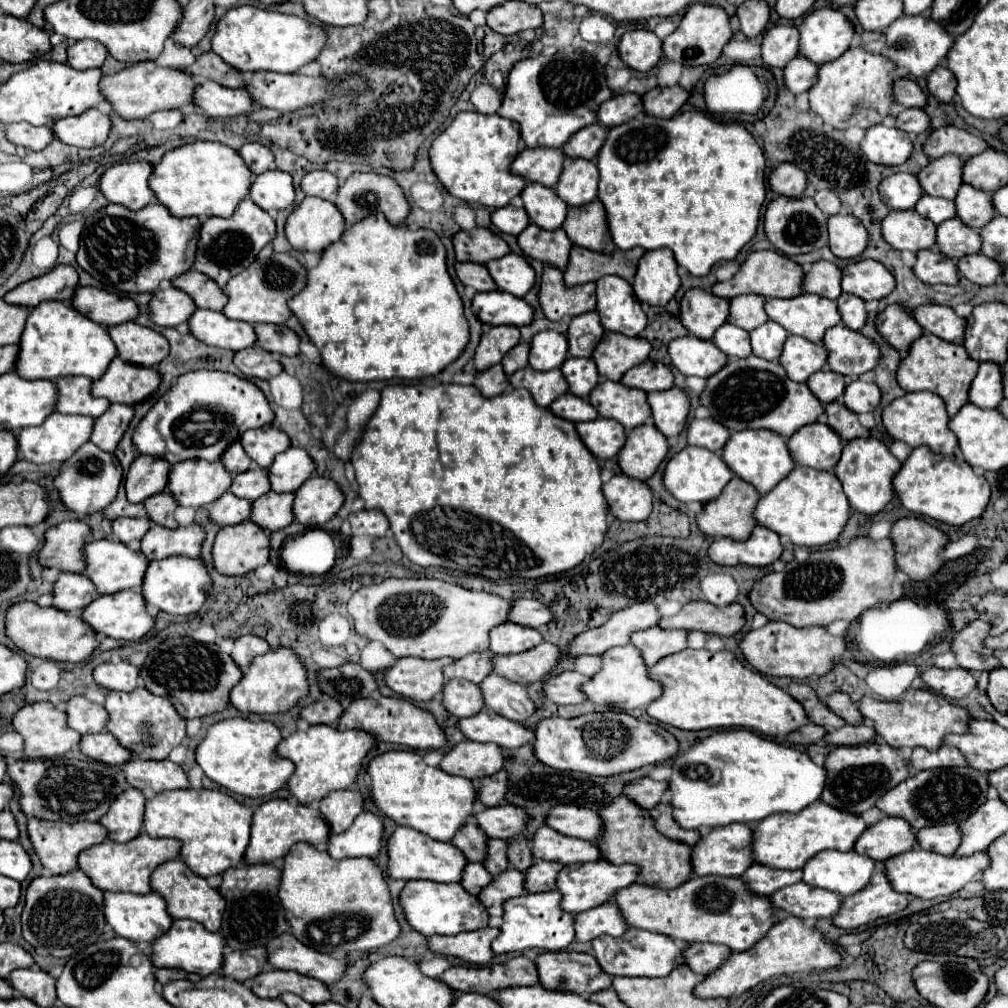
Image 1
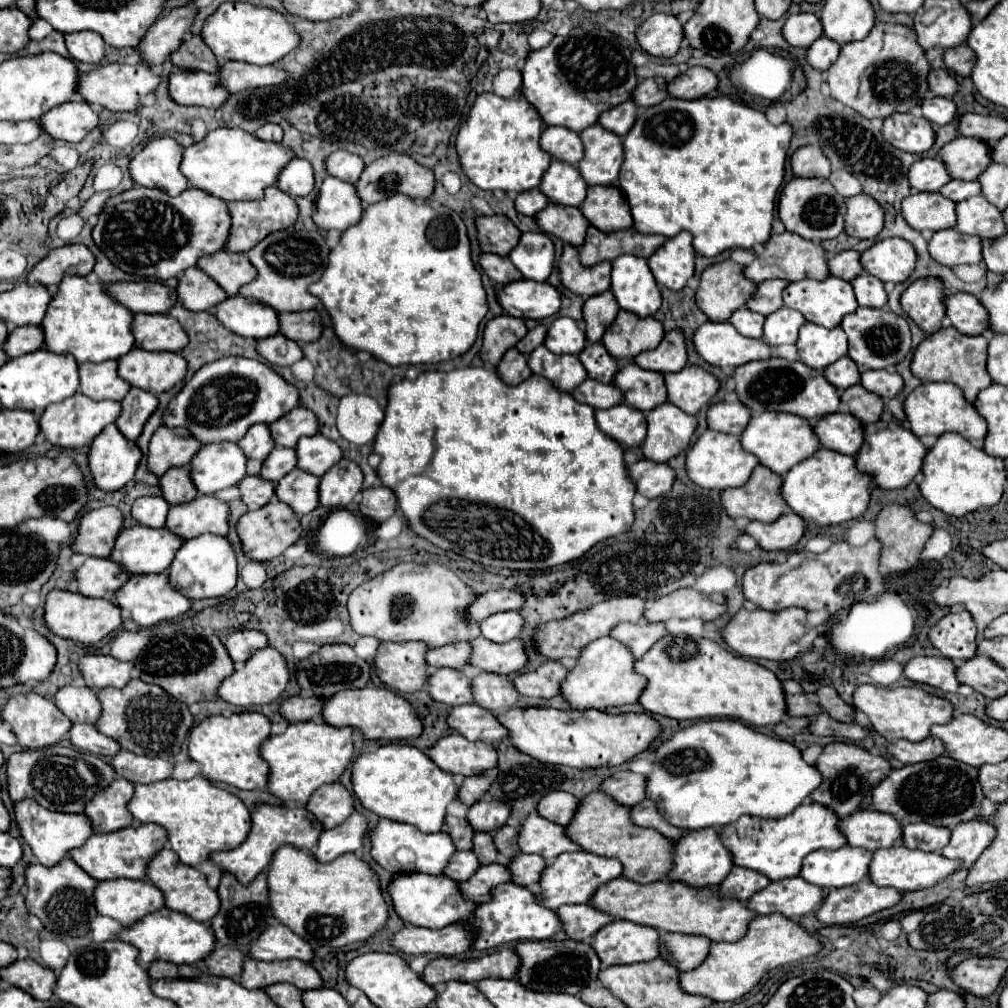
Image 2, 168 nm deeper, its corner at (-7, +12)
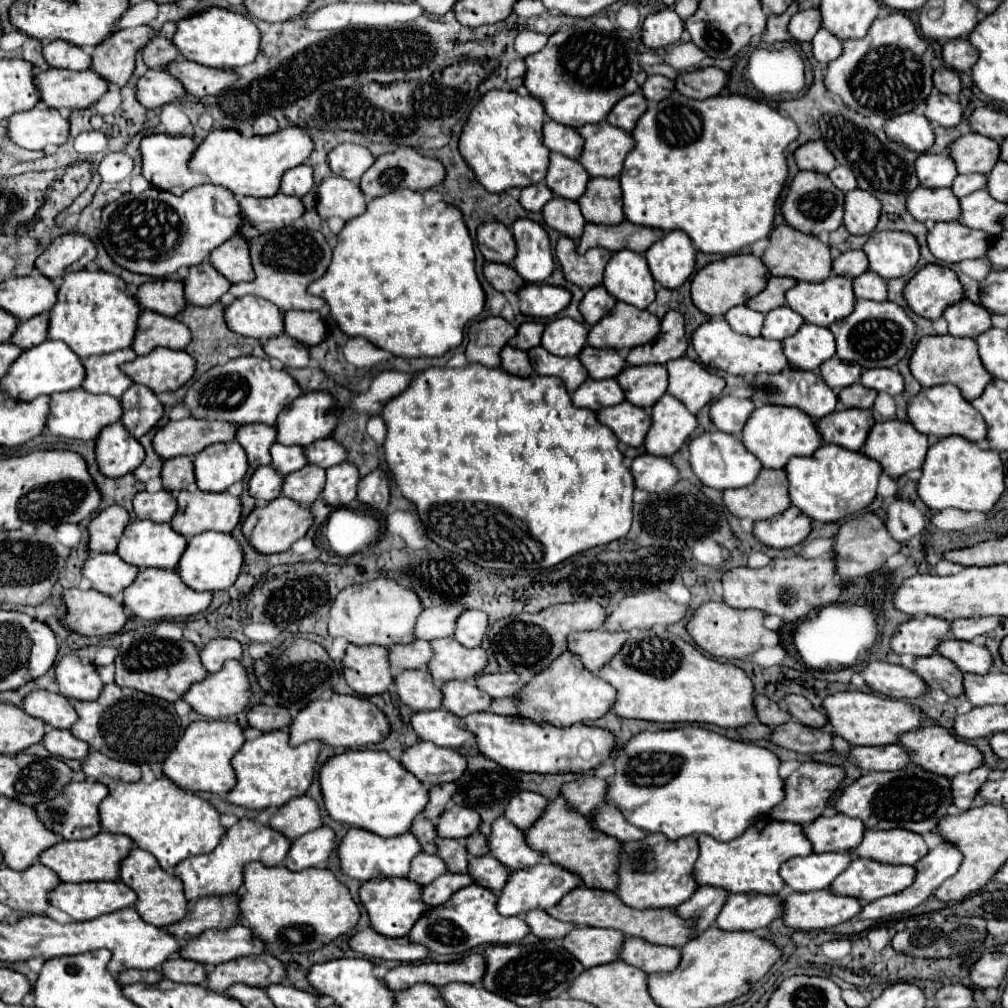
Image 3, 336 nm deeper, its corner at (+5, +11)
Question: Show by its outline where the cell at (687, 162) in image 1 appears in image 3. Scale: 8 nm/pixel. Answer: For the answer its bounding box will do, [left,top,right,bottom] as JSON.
[620,94,798,254]

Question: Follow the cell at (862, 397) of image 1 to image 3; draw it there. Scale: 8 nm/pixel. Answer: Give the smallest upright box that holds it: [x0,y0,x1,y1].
[860,368,904,396]

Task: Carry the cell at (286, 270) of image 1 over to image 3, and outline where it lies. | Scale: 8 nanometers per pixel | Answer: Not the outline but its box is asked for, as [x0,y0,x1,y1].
[230,228,332,312]

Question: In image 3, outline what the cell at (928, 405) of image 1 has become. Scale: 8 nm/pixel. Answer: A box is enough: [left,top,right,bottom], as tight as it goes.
[908,384,986,442]

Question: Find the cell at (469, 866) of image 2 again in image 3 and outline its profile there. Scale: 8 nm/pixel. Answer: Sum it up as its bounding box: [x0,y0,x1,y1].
[408,854,446,884]

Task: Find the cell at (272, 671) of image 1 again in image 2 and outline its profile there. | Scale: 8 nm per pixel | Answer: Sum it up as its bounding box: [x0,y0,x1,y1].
[218,647,290,709]

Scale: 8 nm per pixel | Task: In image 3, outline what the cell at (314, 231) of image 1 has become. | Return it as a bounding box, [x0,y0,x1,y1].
[318,176,366,220]

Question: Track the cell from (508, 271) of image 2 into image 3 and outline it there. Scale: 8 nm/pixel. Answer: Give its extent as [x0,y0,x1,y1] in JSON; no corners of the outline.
[484,262,524,292]

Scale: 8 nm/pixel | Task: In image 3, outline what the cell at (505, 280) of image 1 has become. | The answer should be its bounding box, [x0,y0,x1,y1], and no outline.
[512,218,556,284]

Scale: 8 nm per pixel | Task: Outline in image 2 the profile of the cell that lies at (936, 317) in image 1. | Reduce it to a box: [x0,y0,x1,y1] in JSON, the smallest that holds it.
[944,293,988,335]

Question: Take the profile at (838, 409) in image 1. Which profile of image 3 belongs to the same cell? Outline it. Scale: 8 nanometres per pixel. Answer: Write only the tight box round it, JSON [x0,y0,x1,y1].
[838,384,878,408]

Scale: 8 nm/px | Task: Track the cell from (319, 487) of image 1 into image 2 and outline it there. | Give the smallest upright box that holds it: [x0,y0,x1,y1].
[318,459,362,509]

